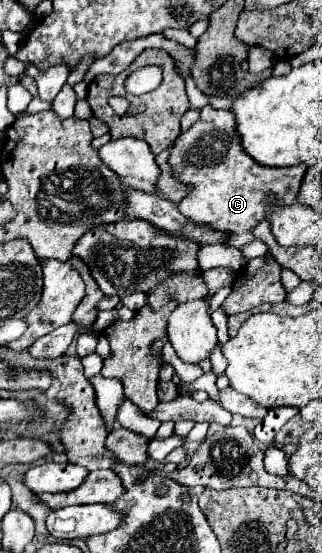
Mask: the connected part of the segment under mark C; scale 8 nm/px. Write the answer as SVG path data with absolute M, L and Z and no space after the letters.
M204 107L200 111L200 119L188 131L180 133L170 155L170 165L178 181L194 185L194 191L178 205L180 213L194 223L206 223L234 235L250 231L266 217L266 193L278 195L282 203L292 203L306 173L306 165L268 169L266 165L252 161L252 157L248 157L240 145L234 113L230 109L224 111L214 107Z

